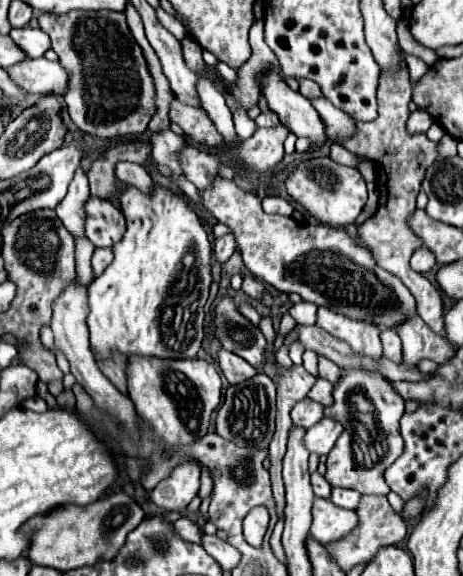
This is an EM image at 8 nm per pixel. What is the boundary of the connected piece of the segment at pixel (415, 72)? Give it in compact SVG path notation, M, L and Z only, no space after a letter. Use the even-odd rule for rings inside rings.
M406 55L406 65L408 65L412 81L418 81L418 77L422 77L422 73L426 73L426 69L428 69L428 65L414 55Z

